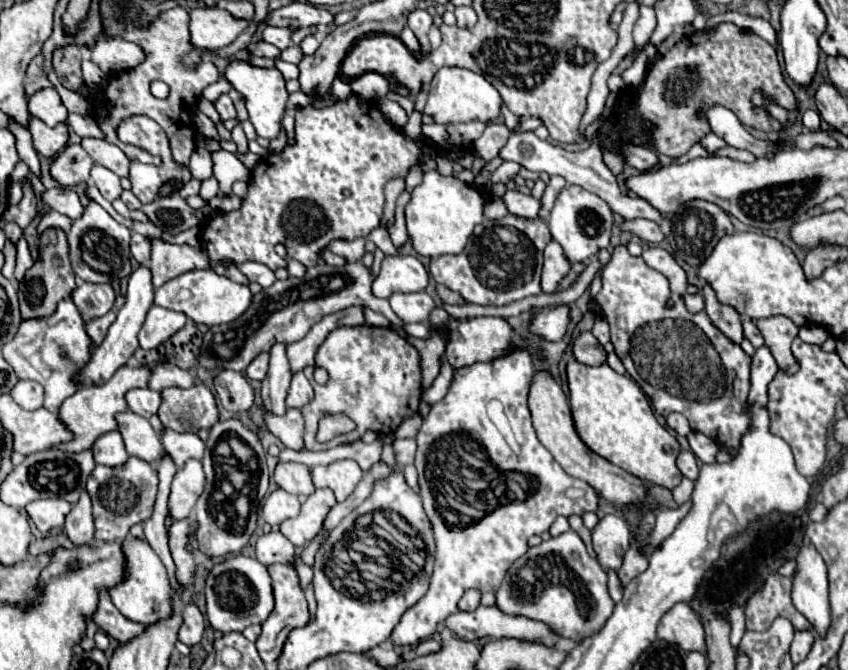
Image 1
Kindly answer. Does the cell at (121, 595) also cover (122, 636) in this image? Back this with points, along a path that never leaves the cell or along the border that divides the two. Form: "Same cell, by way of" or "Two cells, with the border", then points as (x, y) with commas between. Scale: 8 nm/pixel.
Two cells, with the border (107, 589), (114, 606), (126, 618), (145, 625)

